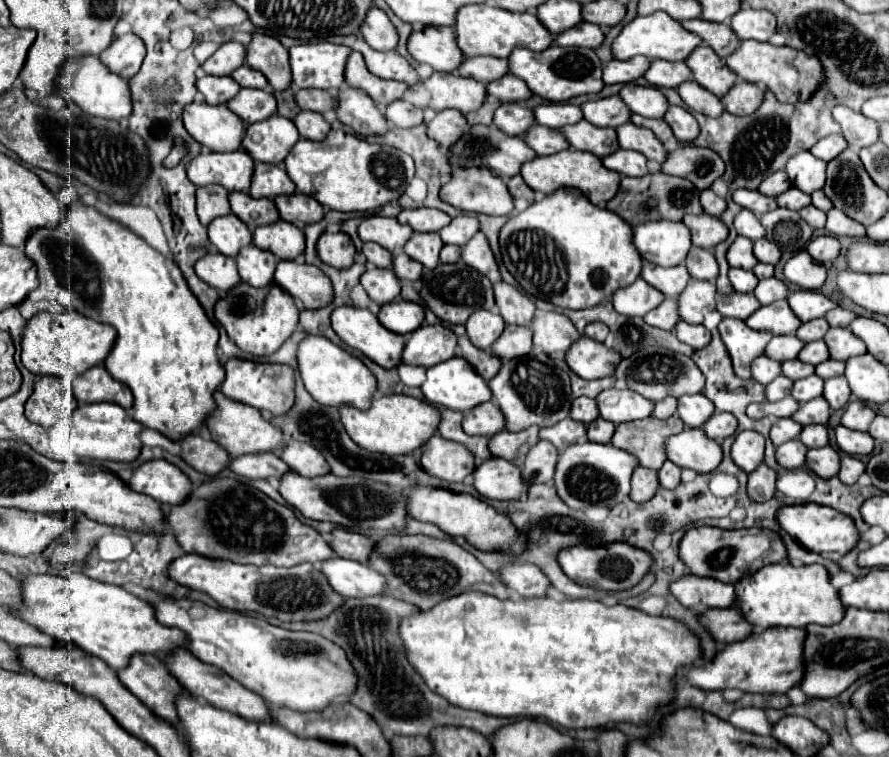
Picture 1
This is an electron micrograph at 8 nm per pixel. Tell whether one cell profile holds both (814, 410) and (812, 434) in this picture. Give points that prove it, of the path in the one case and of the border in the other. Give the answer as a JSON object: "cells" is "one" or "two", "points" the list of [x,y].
{"cells":"two","points":[[803,426],[812,424],[828,426]]}

